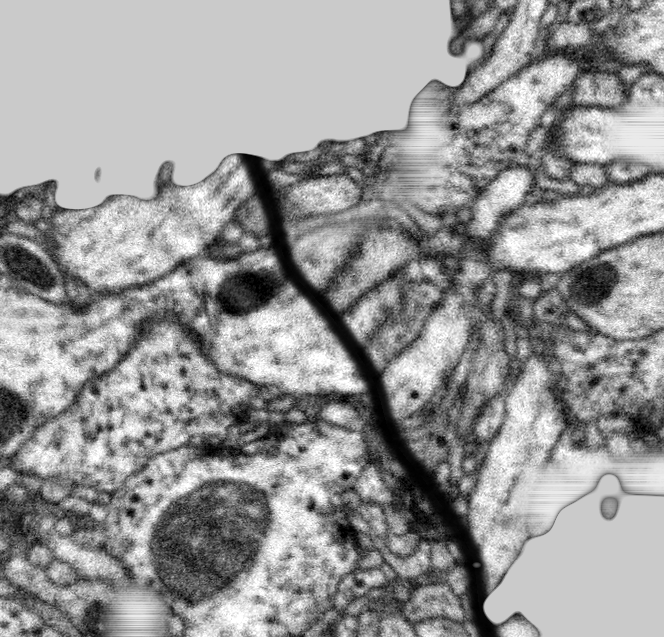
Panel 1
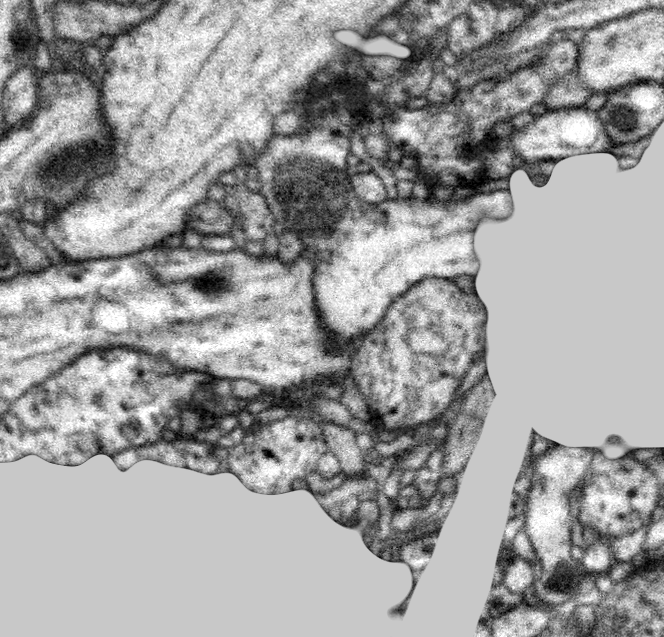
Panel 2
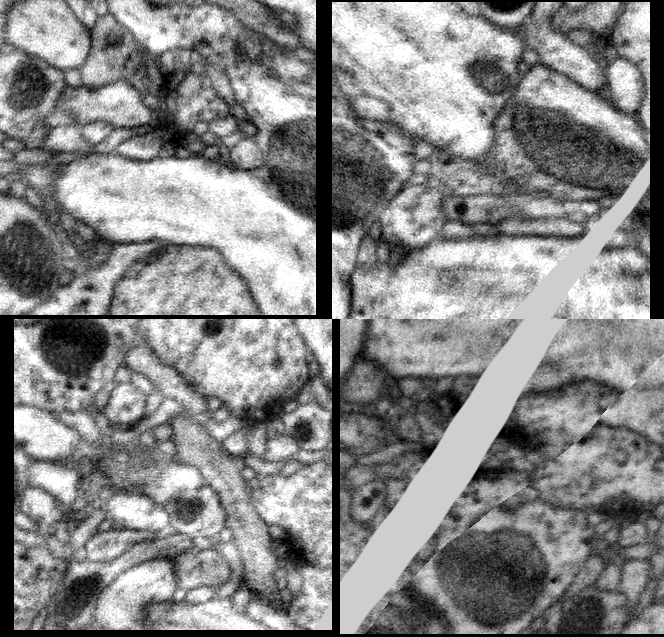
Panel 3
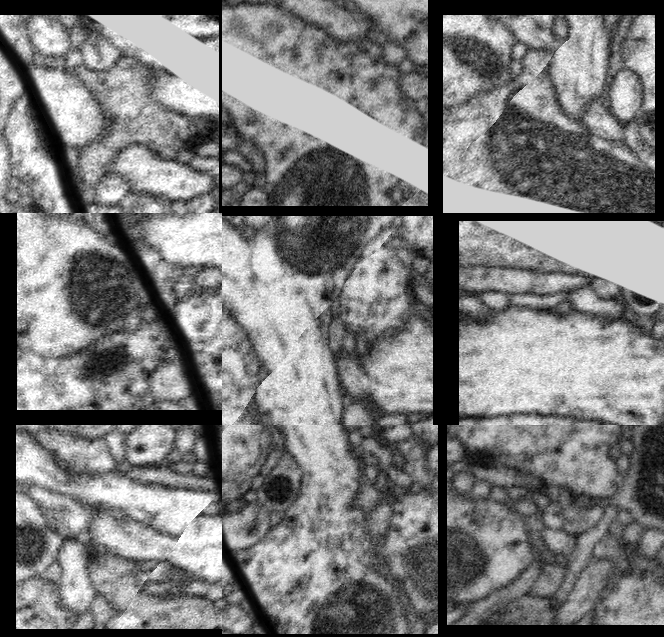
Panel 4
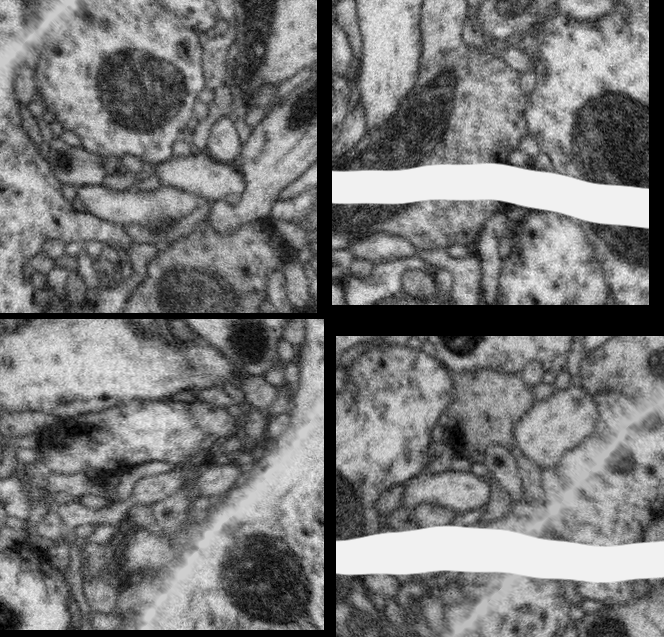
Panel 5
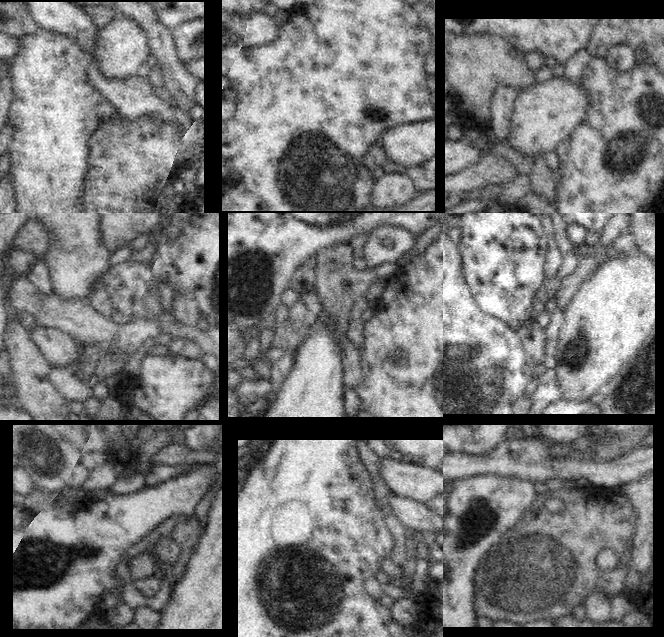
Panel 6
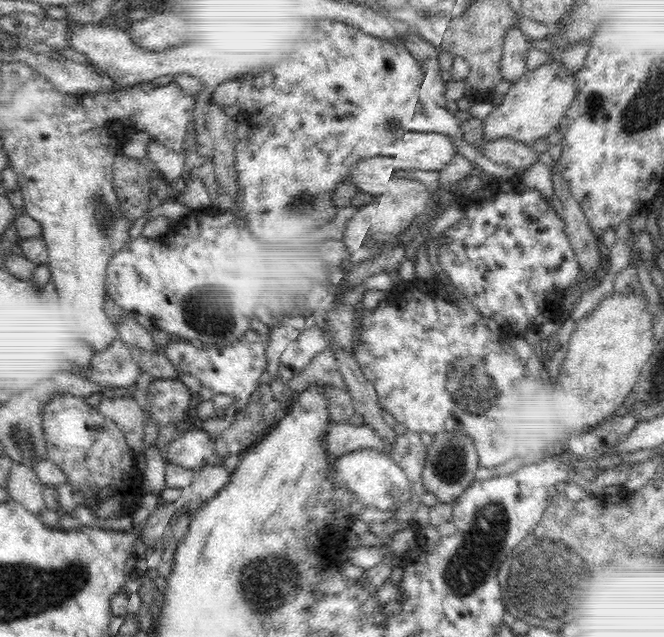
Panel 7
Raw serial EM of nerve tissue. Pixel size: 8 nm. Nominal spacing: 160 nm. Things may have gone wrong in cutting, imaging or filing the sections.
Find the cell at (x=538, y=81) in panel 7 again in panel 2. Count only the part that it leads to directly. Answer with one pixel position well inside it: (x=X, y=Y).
(x=640, y=47)

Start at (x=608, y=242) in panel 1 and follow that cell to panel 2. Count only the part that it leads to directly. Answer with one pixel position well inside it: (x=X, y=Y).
(x=363, y=257)

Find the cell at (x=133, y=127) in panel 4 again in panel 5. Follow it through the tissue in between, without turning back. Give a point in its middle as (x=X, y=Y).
(x=485, y=408)

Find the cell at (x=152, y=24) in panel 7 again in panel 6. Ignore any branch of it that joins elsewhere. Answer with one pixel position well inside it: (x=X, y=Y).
(x=121, y=47)

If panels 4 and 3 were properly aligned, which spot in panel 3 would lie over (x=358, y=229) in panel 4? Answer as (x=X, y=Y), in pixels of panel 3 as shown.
(x=380, y=190)

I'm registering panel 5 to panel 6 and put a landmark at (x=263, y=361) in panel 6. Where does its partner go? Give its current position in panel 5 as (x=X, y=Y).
(x=269, y=406)

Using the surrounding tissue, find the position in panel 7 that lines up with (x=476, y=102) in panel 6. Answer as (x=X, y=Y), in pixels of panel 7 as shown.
(x=489, y=82)

